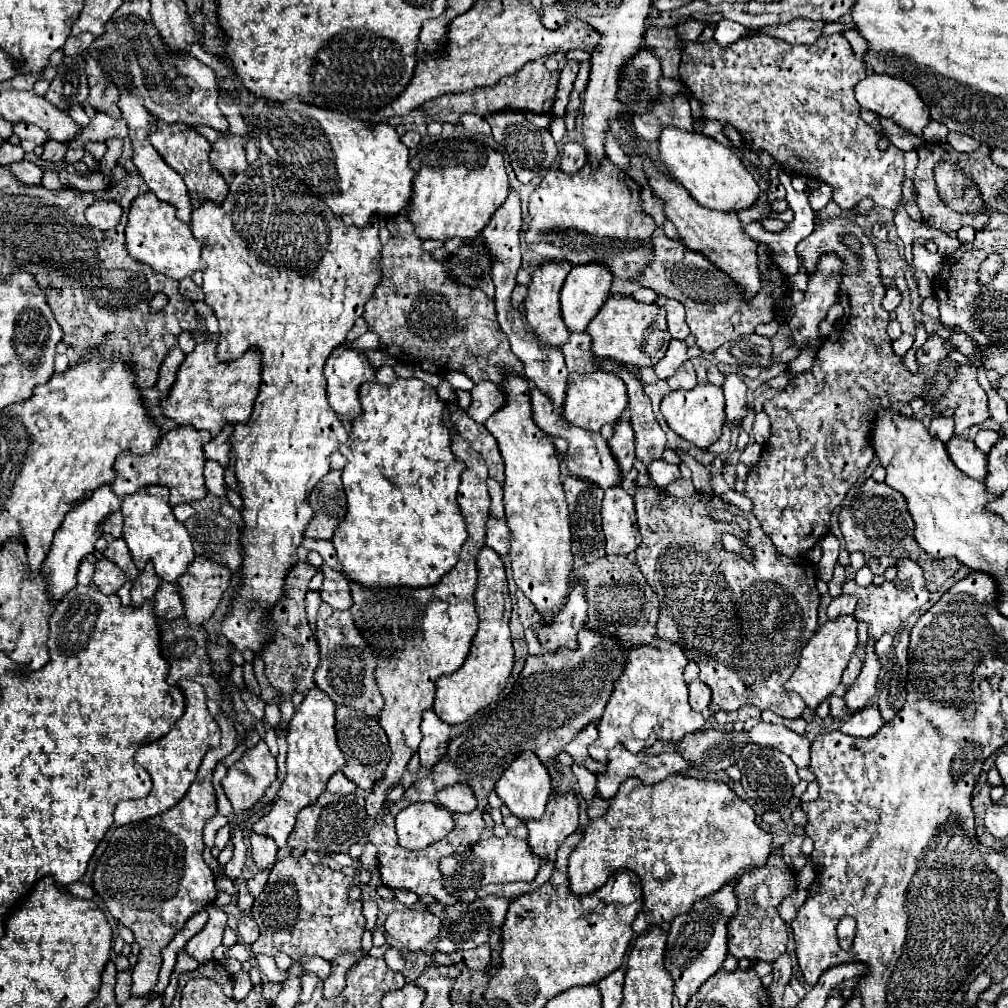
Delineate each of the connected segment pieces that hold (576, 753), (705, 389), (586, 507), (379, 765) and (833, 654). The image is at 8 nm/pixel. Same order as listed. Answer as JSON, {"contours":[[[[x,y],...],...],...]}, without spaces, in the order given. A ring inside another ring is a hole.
{"contours":[[[[588,726],[588,730],[580,730],[580,734],[576,734],[576,738],[564,748],[564,750],[574,758],[576,764],[582,764],[582,766],[586,766],[586,768],[592,770],[592,772],[604,770],[604,764],[600,764],[600,762],[596,762],[596,760],[592,760],[592,758],[588,756],[588,746],[590,746],[596,738],[598,738],[596,726]]],[[[698,384],[692,390],[676,390],[676,392],[666,394],[660,404],[660,412],[670,430],[674,430],[678,436],[682,436],[684,440],[692,442],[694,446],[698,446],[702,450],[706,450],[720,438],[722,426],[726,422],[722,388],[712,386],[712,384],[704,384],[704,386]]],[[[566,476],[564,478],[564,492],[566,492],[568,510],[570,510],[574,568],[580,568],[580,566],[604,556],[604,534],[602,534],[602,518],[600,518],[600,504],[602,504],[604,490],[590,484],[590,482],[582,482],[580,478]]],[[[346,706],[336,708],[336,732],[338,732],[338,746],[346,758],[346,766],[342,768],[342,772],[358,788],[364,788],[364,790],[372,788],[380,778],[384,778],[384,770],[392,756],[386,732],[376,720],[368,718],[366,714],[360,714],[354,708],[346,708]]],[[[840,616],[836,620],[828,620],[826,624],[818,626],[818,630],[810,638],[810,642],[804,646],[798,668],[794,670],[792,678],[786,682],[786,690],[798,692],[800,698],[806,702],[806,706],[810,710],[814,710],[828,694],[832,694],[838,688],[842,672],[844,672],[852,652],[856,650],[856,644],[858,644],[858,638],[856,638],[854,616]]]]}

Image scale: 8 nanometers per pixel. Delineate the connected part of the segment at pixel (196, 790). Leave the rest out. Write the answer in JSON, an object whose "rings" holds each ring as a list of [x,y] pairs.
{"rings":[[[222,690],[220,716],[214,716],[222,730],[222,742],[218,748],[210,748],[200,764],[196,780],[188,788],[186,796],[168,812],[152,816],[148,820],[120,826],[110,832],[108,846],[94,870],[94,890],[108,906],[116,922],[130,928],[140,944],[142,952],[138,964],[132,968],[132,996],[146,996],[158,982],[162,966],[162,950],[184,928],[186,920],[204,910],[216,900],[214,872],[202,858],[204,842],[202,828],[216,814],[216,790],[212,786],[212,772],[218,762],[224,760],[238,746],[238,732],[234,728],[236,712],[230,694]]]}

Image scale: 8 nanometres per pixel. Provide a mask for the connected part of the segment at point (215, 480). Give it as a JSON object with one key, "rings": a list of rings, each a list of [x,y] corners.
{"rings":[[[206,462],[204,466],[204,480],[206,490],[218,498],[226,496],[226,484],[224,484],[224,468],[216,462]]]}

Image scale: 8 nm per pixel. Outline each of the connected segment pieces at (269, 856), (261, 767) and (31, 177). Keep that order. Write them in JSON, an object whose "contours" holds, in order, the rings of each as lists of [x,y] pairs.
{"contours":[[[[252,832],[250,846],[252,846],[252,858],[254,858],[256,866],[260,870],[270,870],[276,862],[276,854],[278,854],[276,842],[268,836],[260,836],[260,834]]],[[[258,742],[258,746],[246,750],[244,756],[232,768],[228,768],[228,774],[222,778],[222,788],[228,800],[232,802],[236,816],[250,810],[264,796],[266,788],[276,780],[276,772],[278,772],[276,758],[270,754],[266,742]]],[[[30,160],[14,162],[14,164],[10,164],[10,170],[24,184],[40,184],[42,182],[42,170],[34,162],[30,162]]]]}

